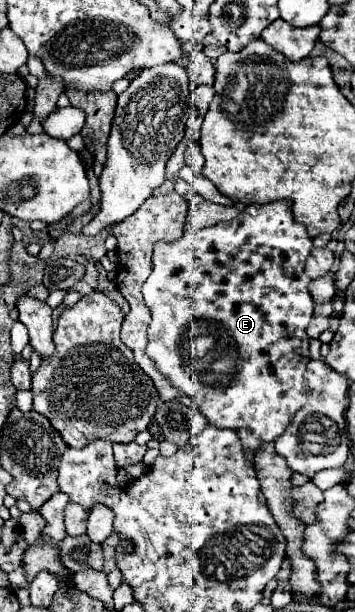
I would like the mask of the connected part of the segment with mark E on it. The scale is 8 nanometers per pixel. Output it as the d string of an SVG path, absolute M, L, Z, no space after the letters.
M275 200L263 206L247 206L237 218L229 222L215 224L211 228L203 228L199 232L185 232L177 242L157 242L153 246L153 272L145 280L143 298L151 310L151 324L149 324L149 344L147 354L155 360L157 368L171 380L175 388L179 388L183 394L187 394L197 408L203 412L203 416L209 420L209 424L217 428L249 428L261 442L273 442L277 436L285 432L289 422L293 420L293 414L305 404L305 364L309 358L309 336L305 332L311 316L313 316L313 298L309 298L309 282L311 278L303 272L305 260L313 250L313 242L299 222L293 220L291 214L291 202L289 200Z

